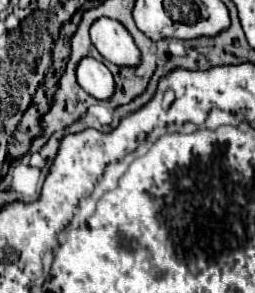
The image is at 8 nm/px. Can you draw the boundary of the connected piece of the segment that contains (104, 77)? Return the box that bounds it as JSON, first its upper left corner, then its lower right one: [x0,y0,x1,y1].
[75,56,115,100]

